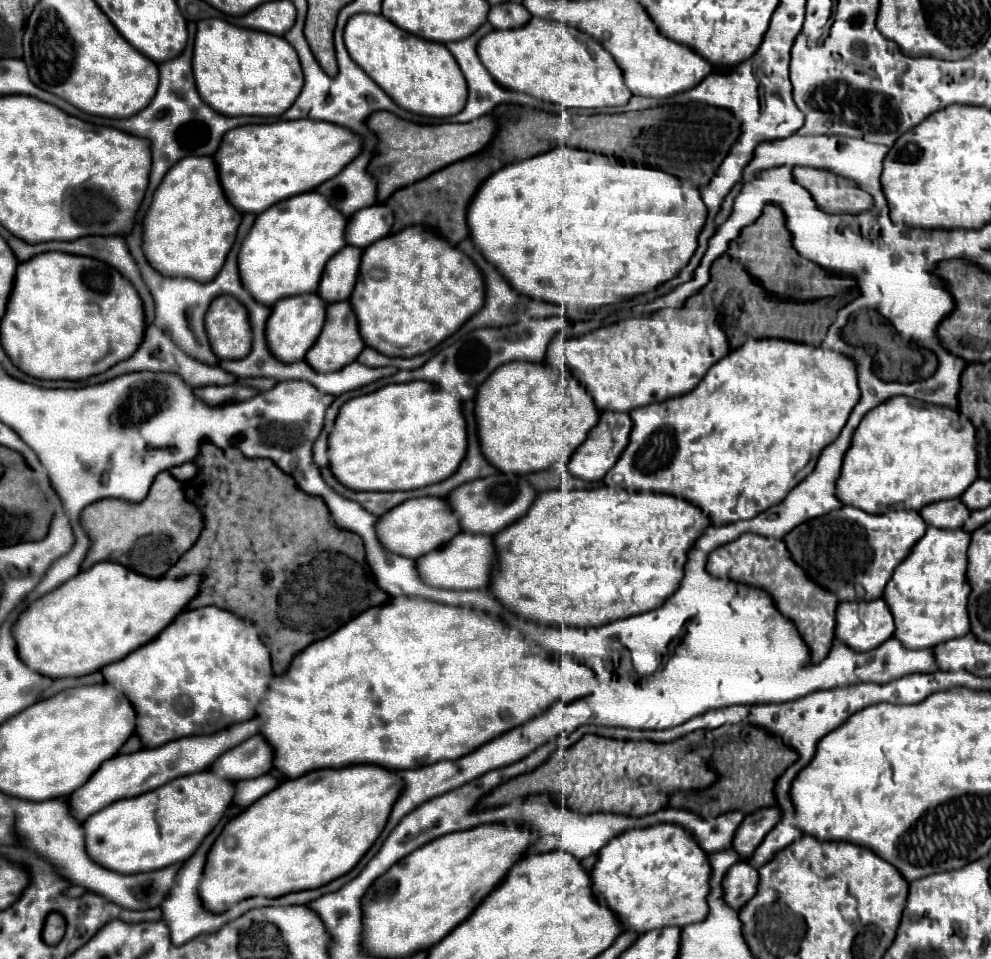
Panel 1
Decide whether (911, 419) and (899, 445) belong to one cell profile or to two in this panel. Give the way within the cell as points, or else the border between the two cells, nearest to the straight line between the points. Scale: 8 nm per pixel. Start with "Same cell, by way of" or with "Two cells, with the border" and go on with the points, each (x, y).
Same cell, by way of (890, 438)

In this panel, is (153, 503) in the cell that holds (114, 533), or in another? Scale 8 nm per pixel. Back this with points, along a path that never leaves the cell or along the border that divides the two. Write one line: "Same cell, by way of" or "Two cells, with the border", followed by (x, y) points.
Same cell, by way of (139, 524)

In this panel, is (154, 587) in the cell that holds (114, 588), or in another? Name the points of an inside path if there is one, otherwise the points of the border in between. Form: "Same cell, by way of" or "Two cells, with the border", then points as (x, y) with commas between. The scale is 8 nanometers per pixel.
Same cell, by way of (134, 583)

